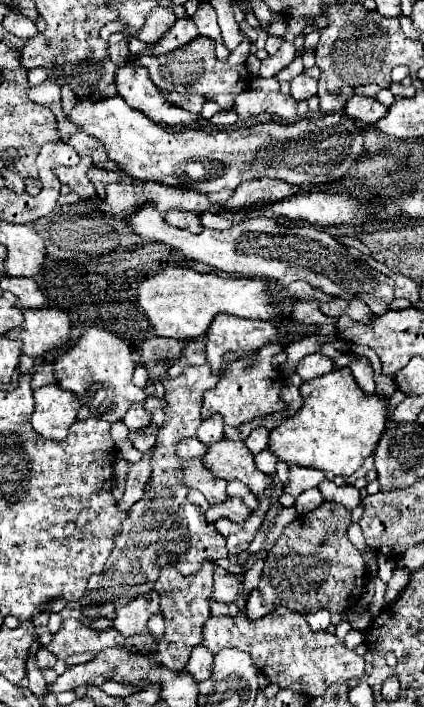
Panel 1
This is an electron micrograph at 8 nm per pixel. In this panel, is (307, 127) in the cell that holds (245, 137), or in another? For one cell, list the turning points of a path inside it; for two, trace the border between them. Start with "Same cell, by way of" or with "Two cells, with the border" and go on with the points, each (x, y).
Same cell, by way of (263, 133)

